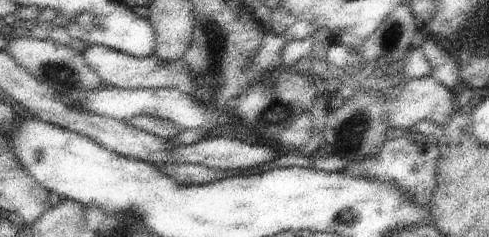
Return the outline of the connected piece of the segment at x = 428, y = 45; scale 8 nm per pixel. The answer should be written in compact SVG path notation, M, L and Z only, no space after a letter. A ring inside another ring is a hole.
M425 38L421 48L431 67L431 76L434 76L441 84L448 89L458 90L460 84L460 68L456 60L442 48L438 46L432 38Z

